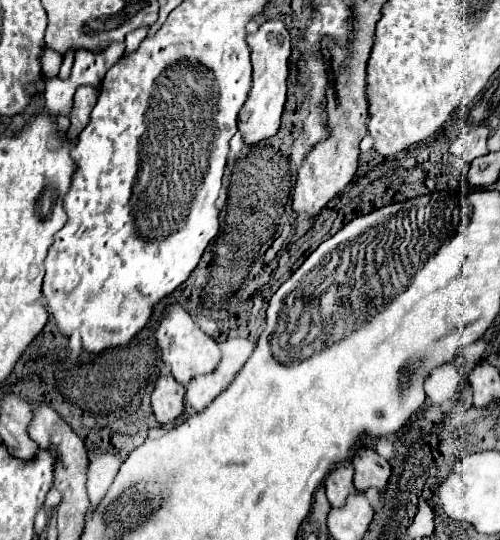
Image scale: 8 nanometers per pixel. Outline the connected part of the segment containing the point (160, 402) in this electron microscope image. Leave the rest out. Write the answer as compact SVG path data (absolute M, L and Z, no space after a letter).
M158 375L150 395L152 413L158 423L172 423L184 413L184 393L186 387L182 387L172 375Z

